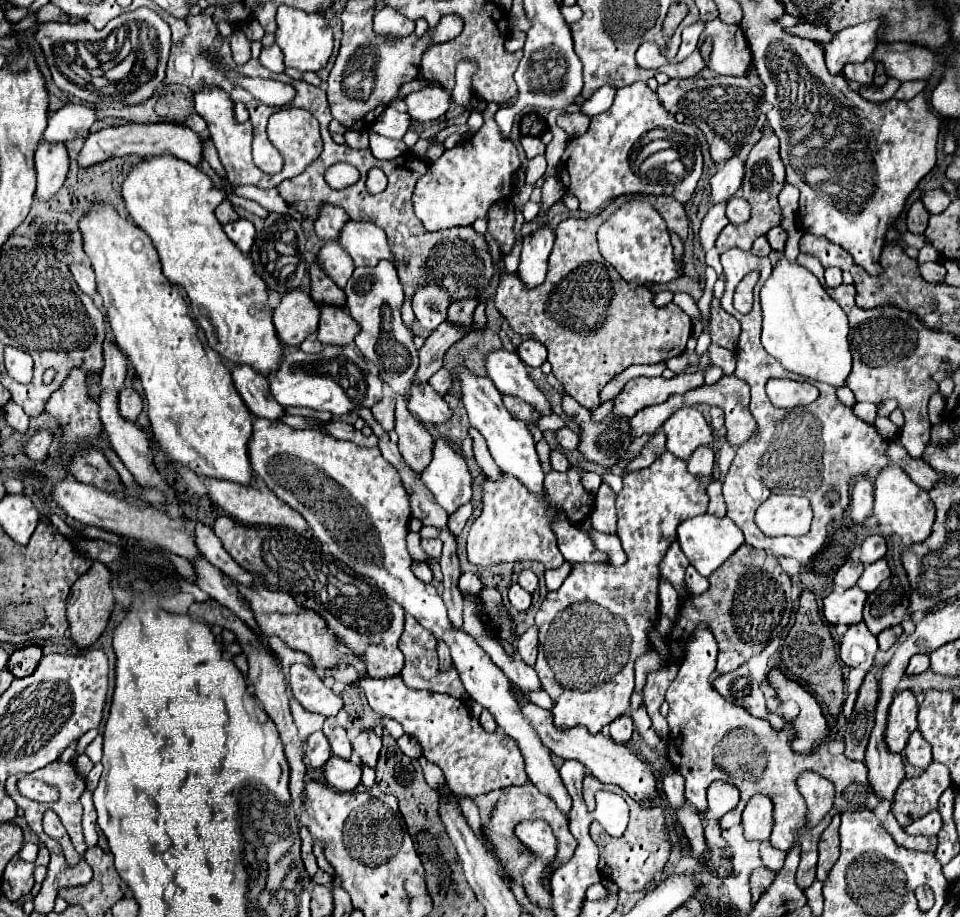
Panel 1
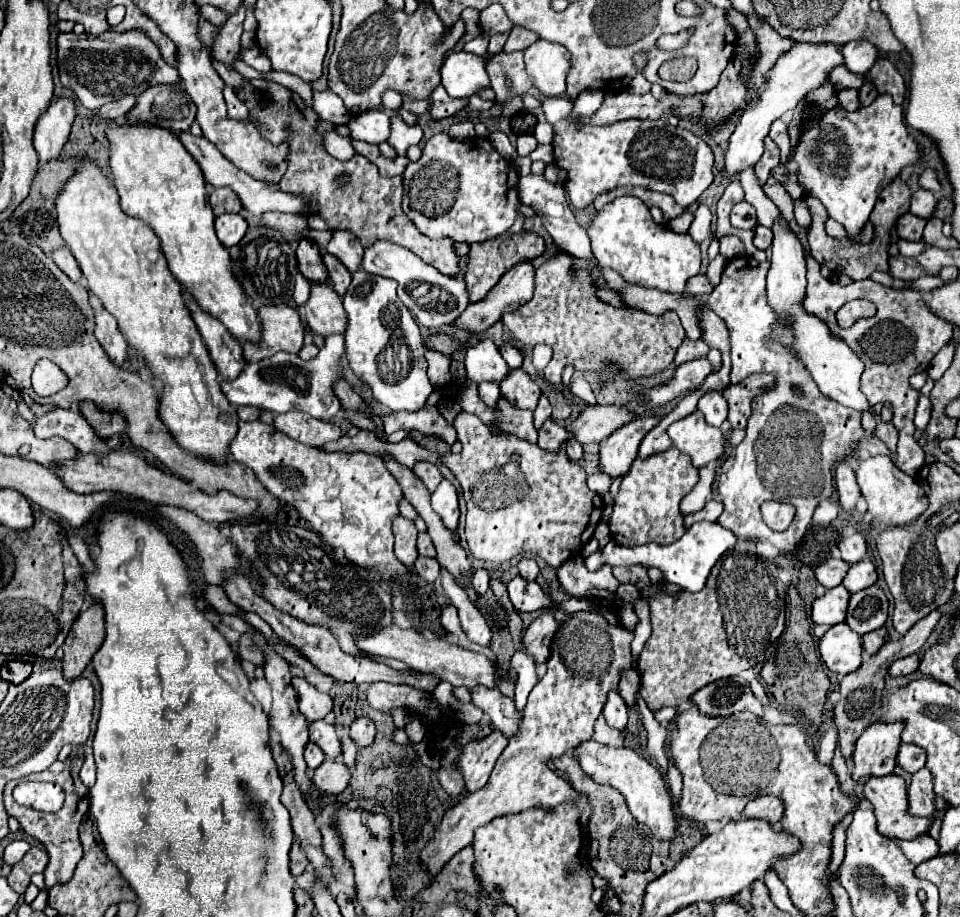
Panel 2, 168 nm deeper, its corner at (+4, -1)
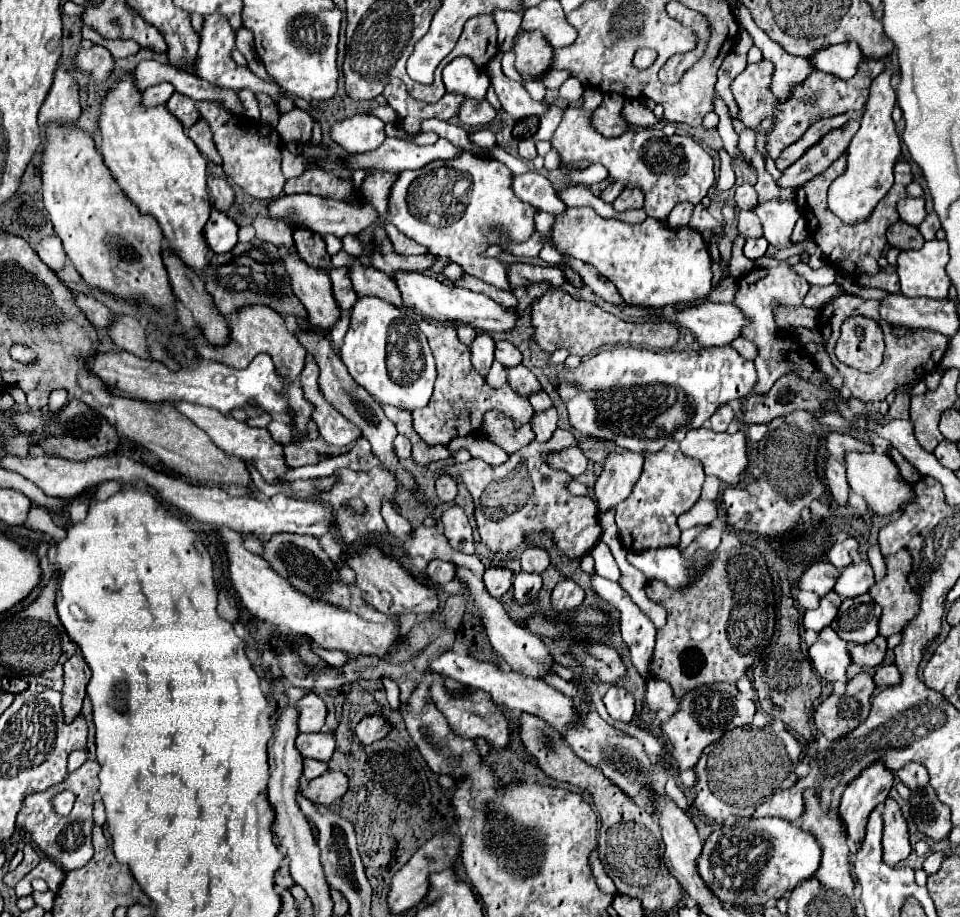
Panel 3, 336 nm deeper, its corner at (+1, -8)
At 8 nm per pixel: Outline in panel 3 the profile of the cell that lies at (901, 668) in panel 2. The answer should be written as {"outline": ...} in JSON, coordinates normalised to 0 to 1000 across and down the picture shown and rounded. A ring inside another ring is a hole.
{"outline":[[[922,725],[922,727],[916,727],[911,734],[909,734],[909,743],[911,747],[916,749],[926,749],[926,747],[934,747],[939,743],[939,734],[932,725]]]}

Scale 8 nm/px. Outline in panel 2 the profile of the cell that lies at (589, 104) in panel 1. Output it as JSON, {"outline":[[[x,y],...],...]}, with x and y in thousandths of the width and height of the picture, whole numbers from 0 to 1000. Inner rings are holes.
{"outline":[[[567,107],[567,111],[565,111],[565,120],[573,135],[579,135],[581,131],[592,129],[596,118],[598,118],[598,113],[592,107]]]}

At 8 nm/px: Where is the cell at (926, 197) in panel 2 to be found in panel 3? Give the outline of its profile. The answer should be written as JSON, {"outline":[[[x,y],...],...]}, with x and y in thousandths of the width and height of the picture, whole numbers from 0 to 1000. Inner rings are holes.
{"outline":[[[943,215],[943,217],[939,217],[939,219],[934,221],[934,232],[936,232],[939,241],[955,248],[955,245],[964,239],[964,234],[966,234],[966,230],[964,230],[964,219],[961,219],[959,215],[957,215],[957,217]]]}

